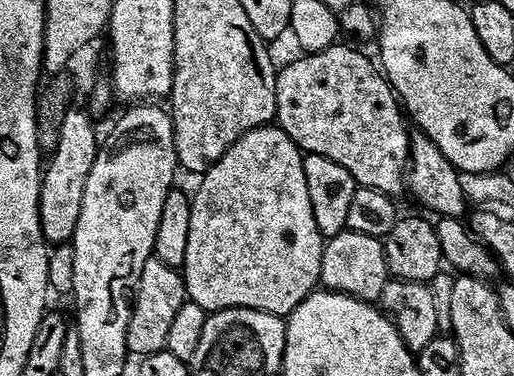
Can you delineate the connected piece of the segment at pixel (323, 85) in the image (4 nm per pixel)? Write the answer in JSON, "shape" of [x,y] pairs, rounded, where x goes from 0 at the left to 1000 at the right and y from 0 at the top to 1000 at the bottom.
{"shape":[[[652,114],[619,141],[580,146],[551,184],[547,176],[537,210],[537,330],[576,378],[589,410],[630,412],[630,423],[661,434],[661,444],[685,465],[691,495],[774,519],[792,479],[800,346],[790,343],[794,322],[786,293],[741,181],[704,141],[710,138],[702,128],[679,114]]]}

